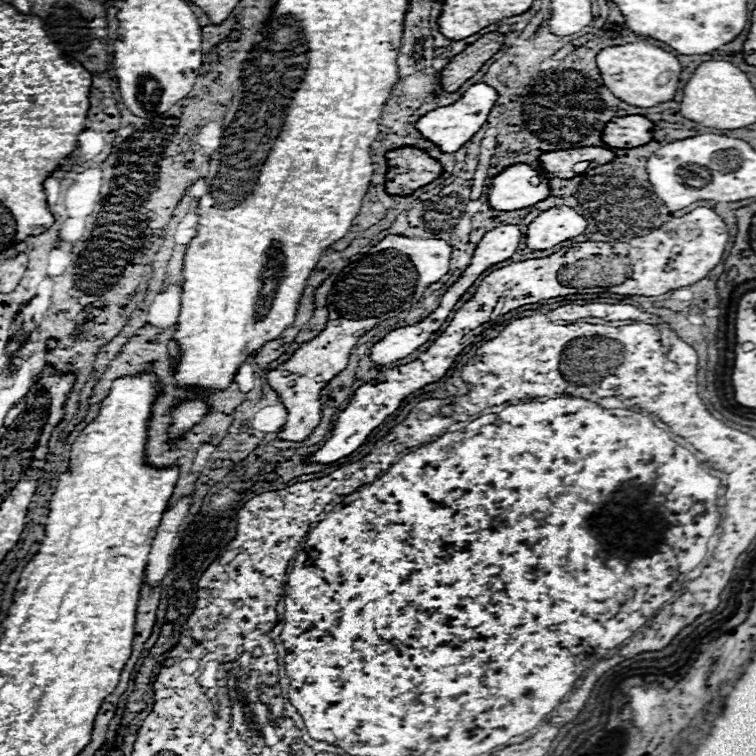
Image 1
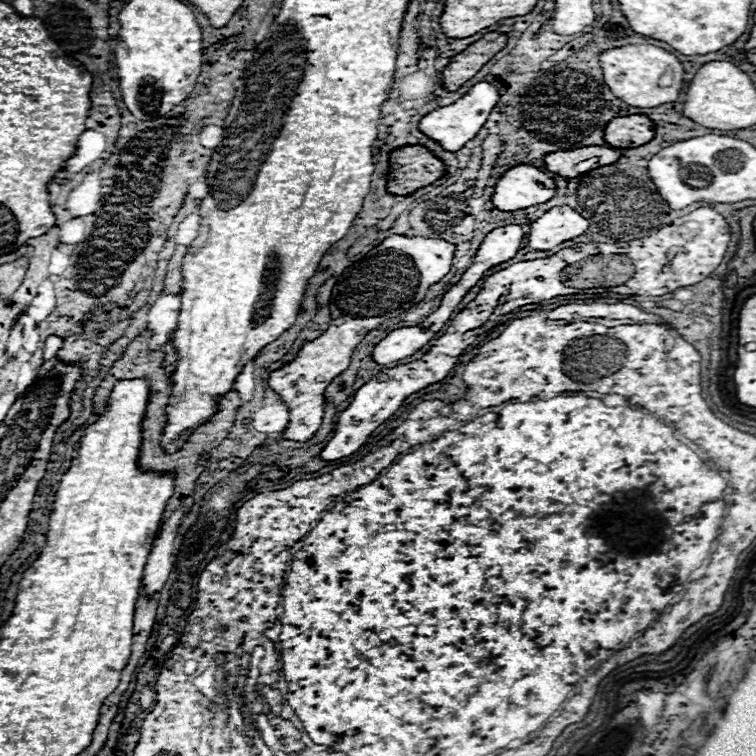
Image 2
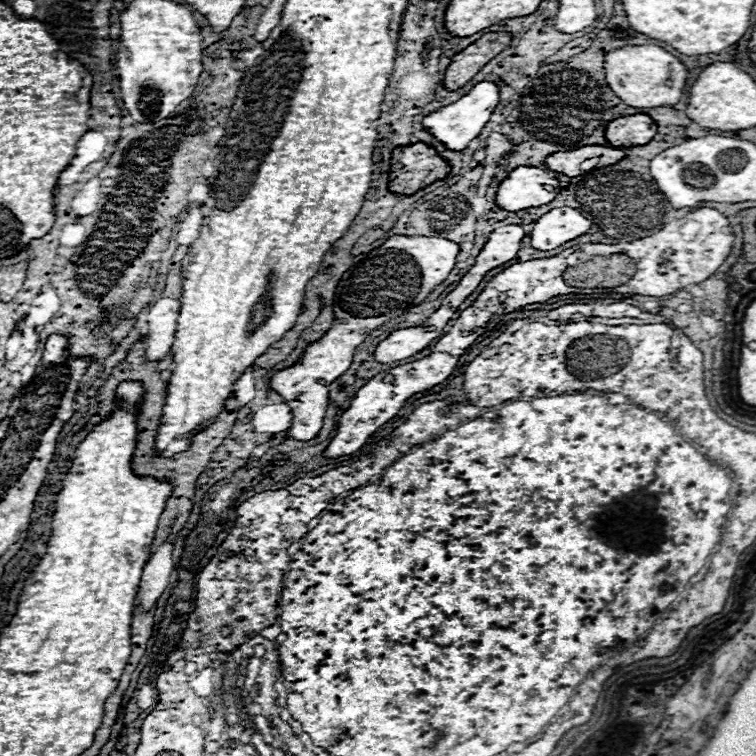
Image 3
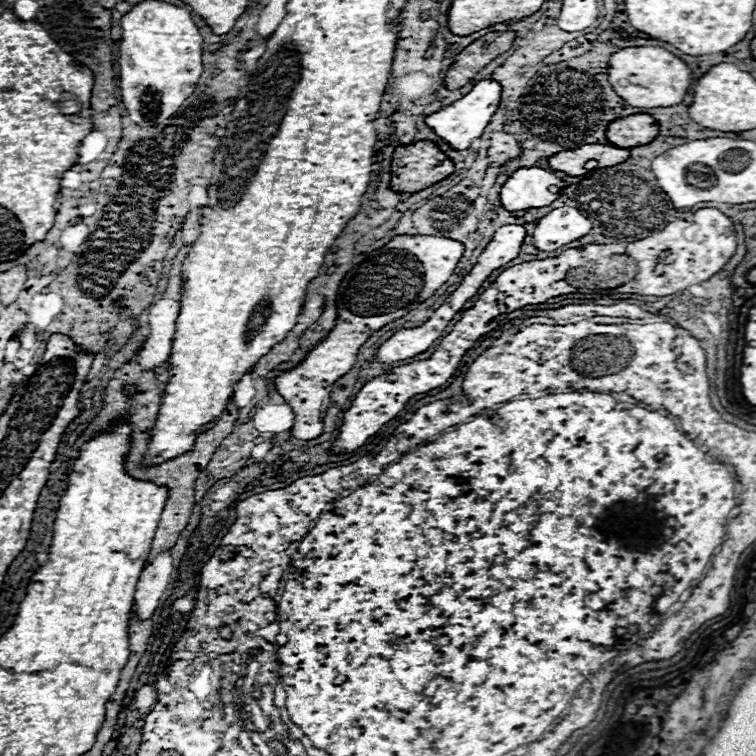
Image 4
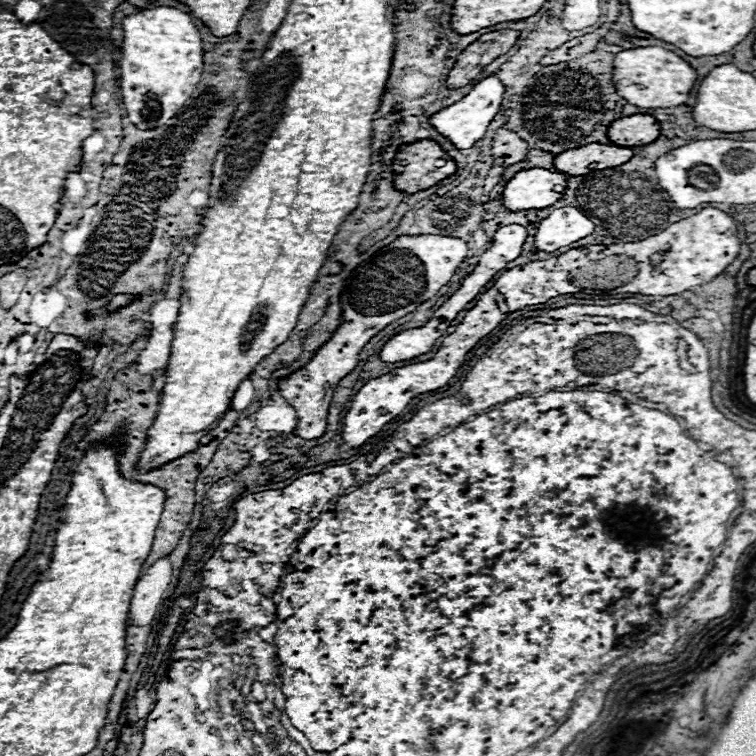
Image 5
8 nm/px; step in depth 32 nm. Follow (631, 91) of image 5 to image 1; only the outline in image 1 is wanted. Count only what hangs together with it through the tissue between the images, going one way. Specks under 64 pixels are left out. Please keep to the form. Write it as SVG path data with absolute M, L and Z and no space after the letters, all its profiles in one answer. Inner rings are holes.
M634 42L624 46L608 46L598 52L596 58L598 70L602 74L604 86L622 102L628 102L638 108L652 108L660 102L666 102L674 96L678 80L680 80L680 64L678 60L652 44Z

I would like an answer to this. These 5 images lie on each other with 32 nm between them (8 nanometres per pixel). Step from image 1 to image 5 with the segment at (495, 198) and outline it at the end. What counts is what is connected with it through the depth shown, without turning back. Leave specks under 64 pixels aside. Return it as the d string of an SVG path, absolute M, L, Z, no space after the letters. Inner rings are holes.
M544 168L520 170L510 178L502 190L504 206L512 212L518 210L540 210L556 200L566 190L566 176L560 172L550 172Z

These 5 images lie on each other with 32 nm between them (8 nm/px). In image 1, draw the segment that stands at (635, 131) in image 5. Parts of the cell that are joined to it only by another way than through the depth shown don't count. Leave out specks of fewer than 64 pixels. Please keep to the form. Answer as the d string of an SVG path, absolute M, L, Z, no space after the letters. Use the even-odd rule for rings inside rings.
M644 116L612 118L602 130L602 140L610 148L636 148L652 140L654 124Z

